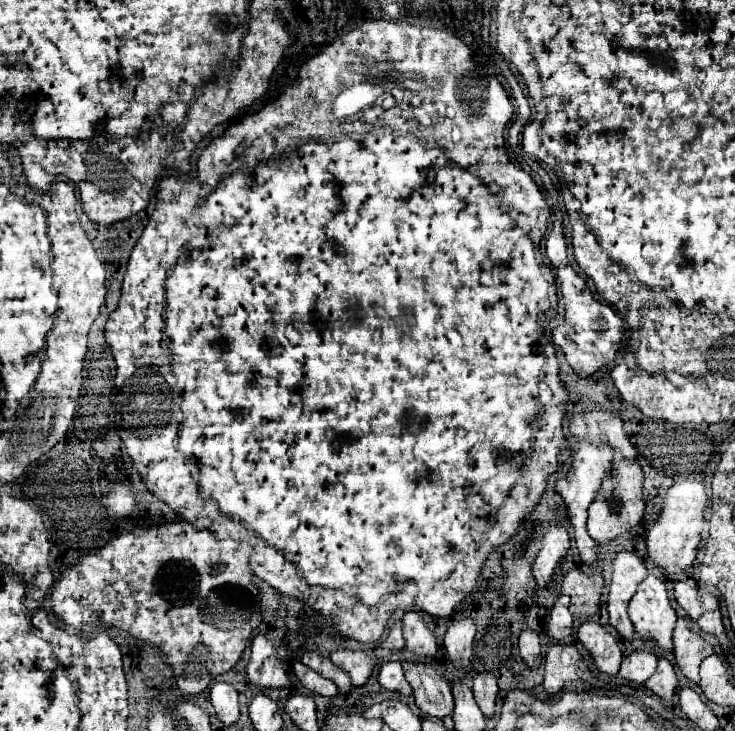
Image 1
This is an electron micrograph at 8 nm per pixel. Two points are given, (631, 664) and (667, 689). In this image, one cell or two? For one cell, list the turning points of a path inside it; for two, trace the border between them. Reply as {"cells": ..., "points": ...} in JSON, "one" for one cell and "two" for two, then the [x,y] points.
{"cells":"two","points":[[644,684],[654,674],[654,671],[656,670],[657,657]]}

